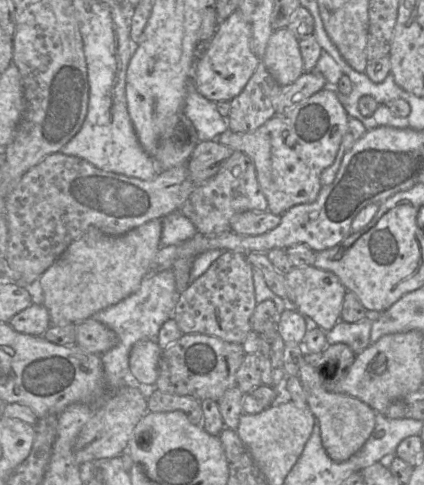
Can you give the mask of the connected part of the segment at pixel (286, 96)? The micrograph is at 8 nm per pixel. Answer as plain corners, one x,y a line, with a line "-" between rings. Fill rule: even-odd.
304,71
293,83
281,86
281,91
275,99
276,114
305,101
327,86
327,81
317,71

